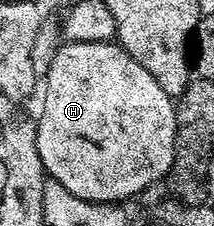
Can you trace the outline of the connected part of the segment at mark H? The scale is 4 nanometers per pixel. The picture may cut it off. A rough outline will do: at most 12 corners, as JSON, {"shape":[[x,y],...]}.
{"shape":[[113,41],[62,44],[46,174],[125,201],[168,178],[174,98]]}

